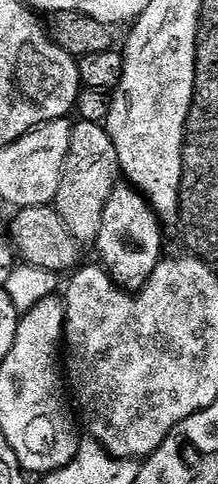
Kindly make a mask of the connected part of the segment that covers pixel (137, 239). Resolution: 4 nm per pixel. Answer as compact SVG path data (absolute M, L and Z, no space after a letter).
M119 183L112 190L108 202L104 206L104 214L100 222L100 234L96 241L101 267L126 292L138 292L152 278L156 266L164 258L162 252L162 231L164 225L152 206L129 183Z

